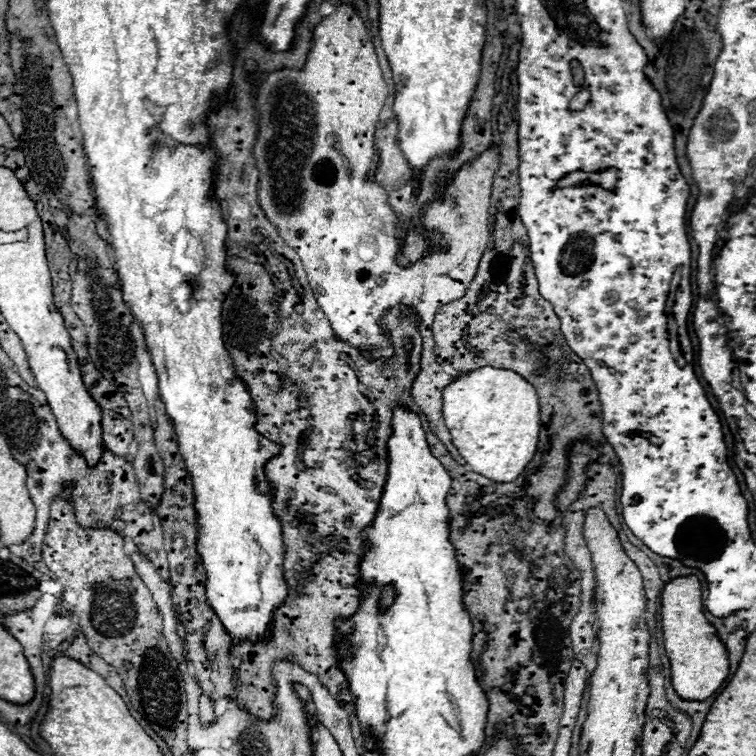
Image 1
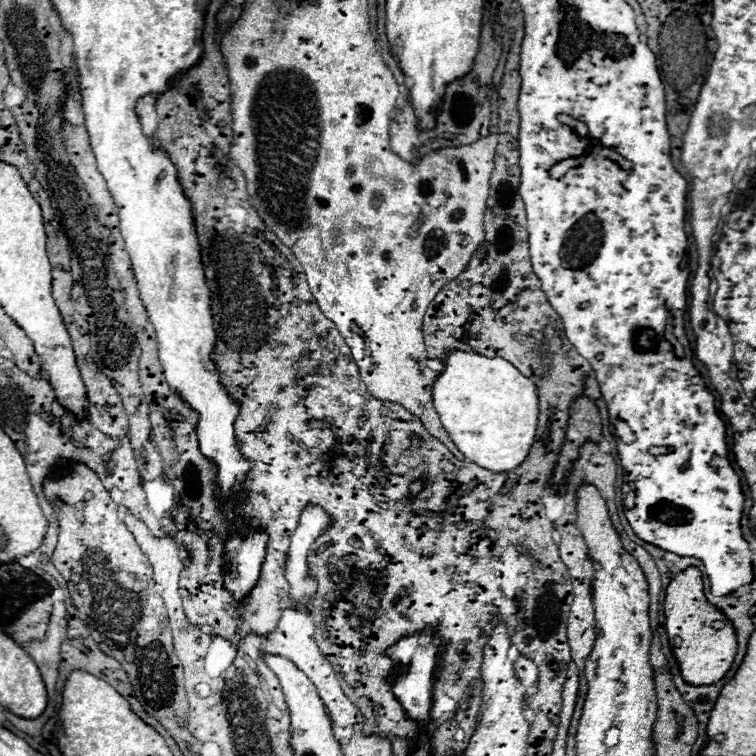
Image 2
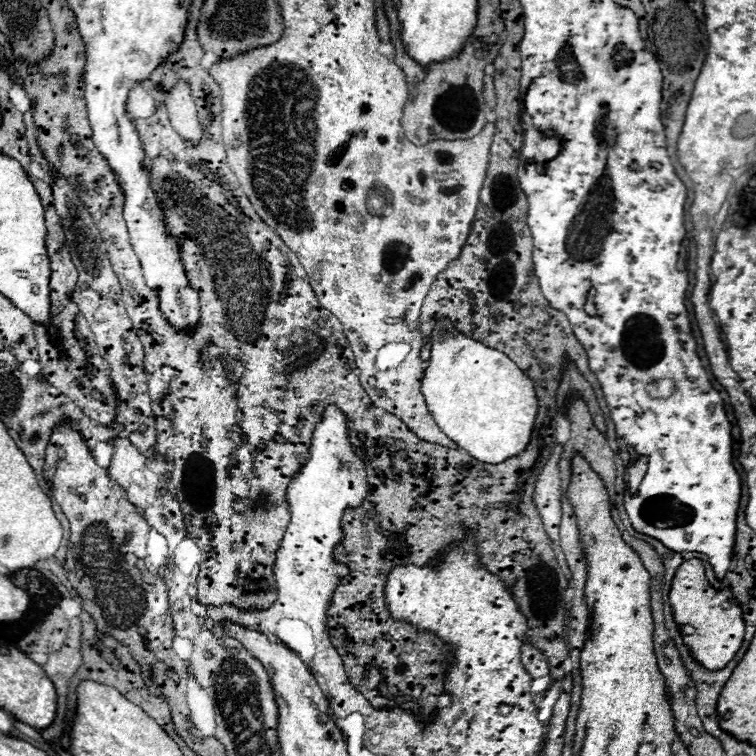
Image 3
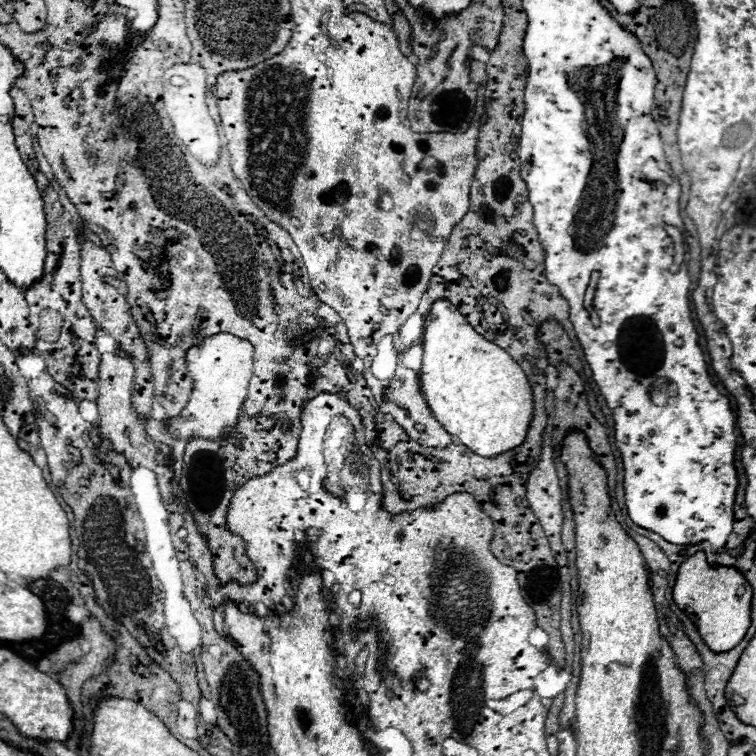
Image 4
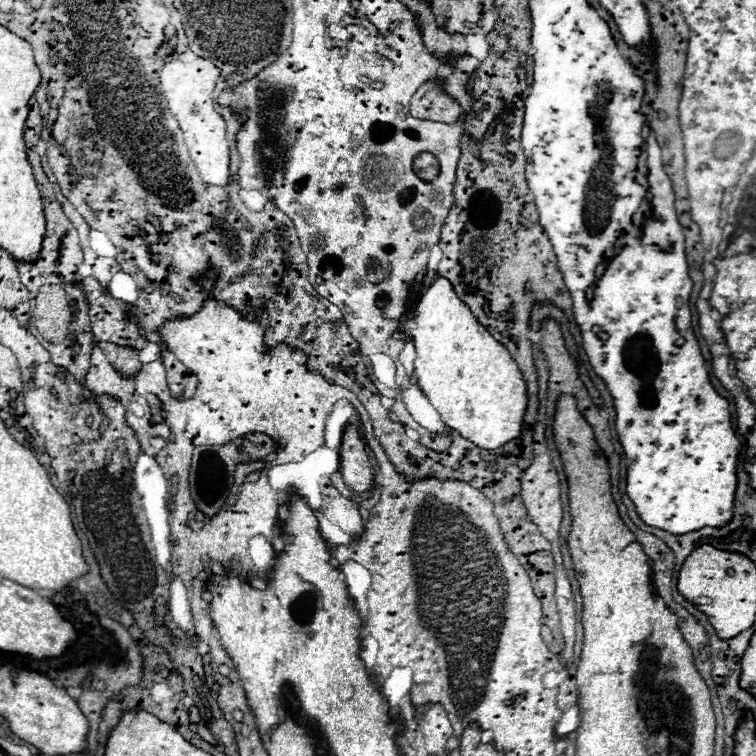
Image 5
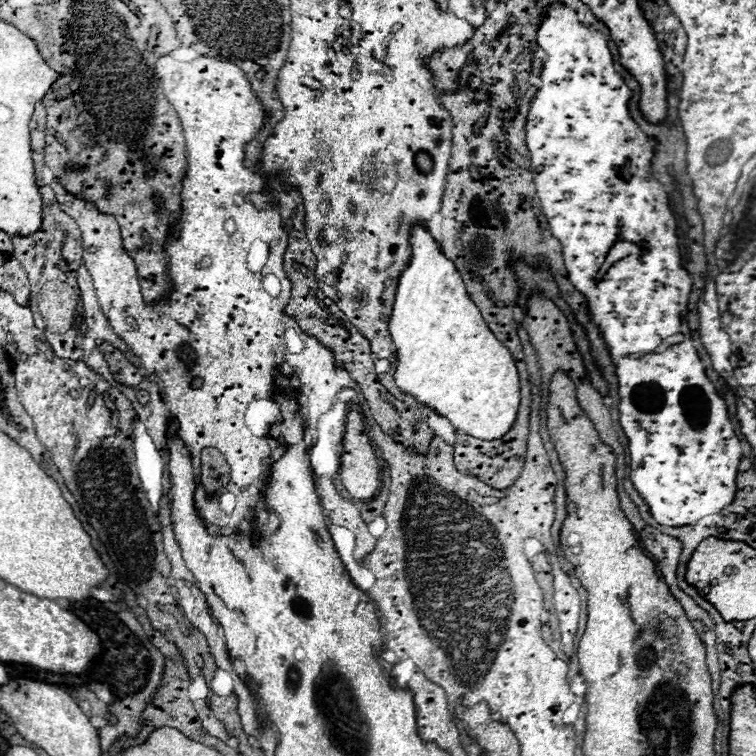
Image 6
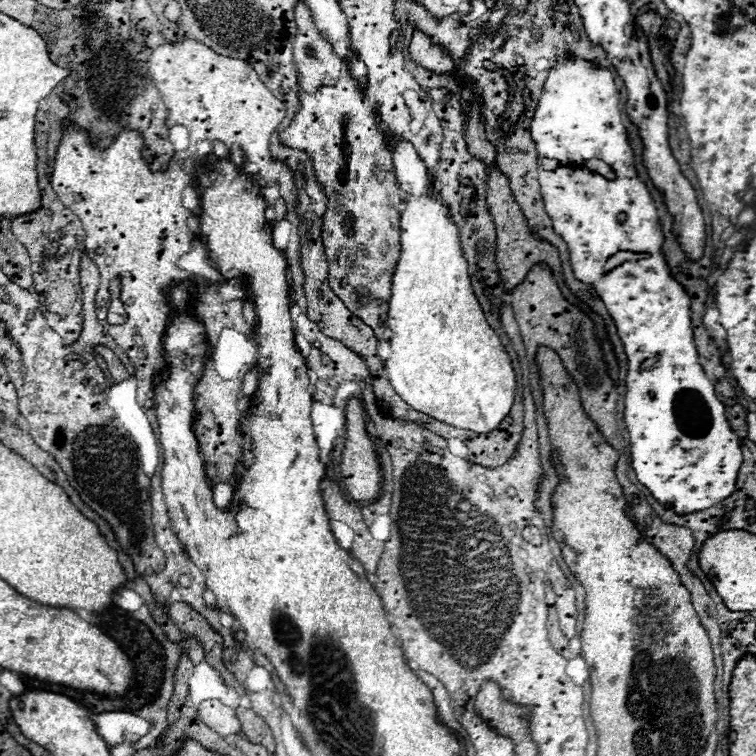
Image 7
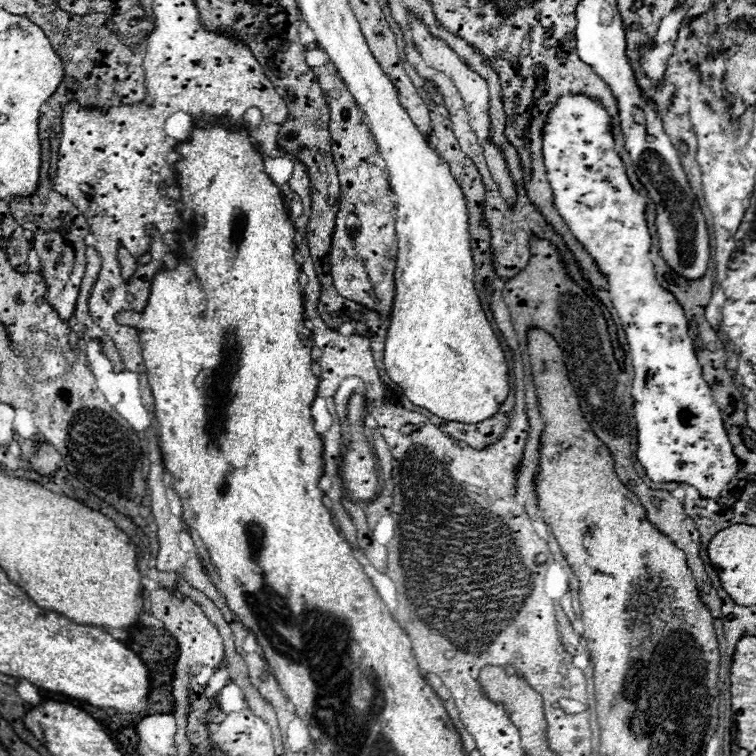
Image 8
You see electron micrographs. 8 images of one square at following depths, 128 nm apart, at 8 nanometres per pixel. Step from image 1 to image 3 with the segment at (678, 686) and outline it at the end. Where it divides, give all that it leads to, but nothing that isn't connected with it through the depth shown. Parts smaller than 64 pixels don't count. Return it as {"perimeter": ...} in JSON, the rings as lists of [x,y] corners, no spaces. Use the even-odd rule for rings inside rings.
{"perimeter":[[[692,558],[678,566],[668,596],[676,626],[694,628],[694,634],[684,636],[684,644],[690,650],[692,658],[710,672],[722,670],[736,656],[744,640],[742,610],[736,604],[736,600],[732,600],[732,592],[730,590],[716,592],[704,576],[702,560]]]}

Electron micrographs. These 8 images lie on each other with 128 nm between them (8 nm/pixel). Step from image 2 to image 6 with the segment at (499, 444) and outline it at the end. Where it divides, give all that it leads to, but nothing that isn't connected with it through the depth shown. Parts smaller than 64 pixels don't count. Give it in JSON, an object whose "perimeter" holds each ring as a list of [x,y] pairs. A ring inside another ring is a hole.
{"perimeter":[[[416,226],[412,232],[412,260],[398,280],[394,312],[388,326],[398,350],[394,380],[402,392],[416,396],[422,404],[436,410],[440,416],[446,416],[460,432],[480,440],[498,440],[512,428],[520,408],[520,378],[516,364],[508,348],[504,348],[486,326],[476,304],[470,300],[460,274],[440,252],[440,246],[434,244],[428,228]]]}

